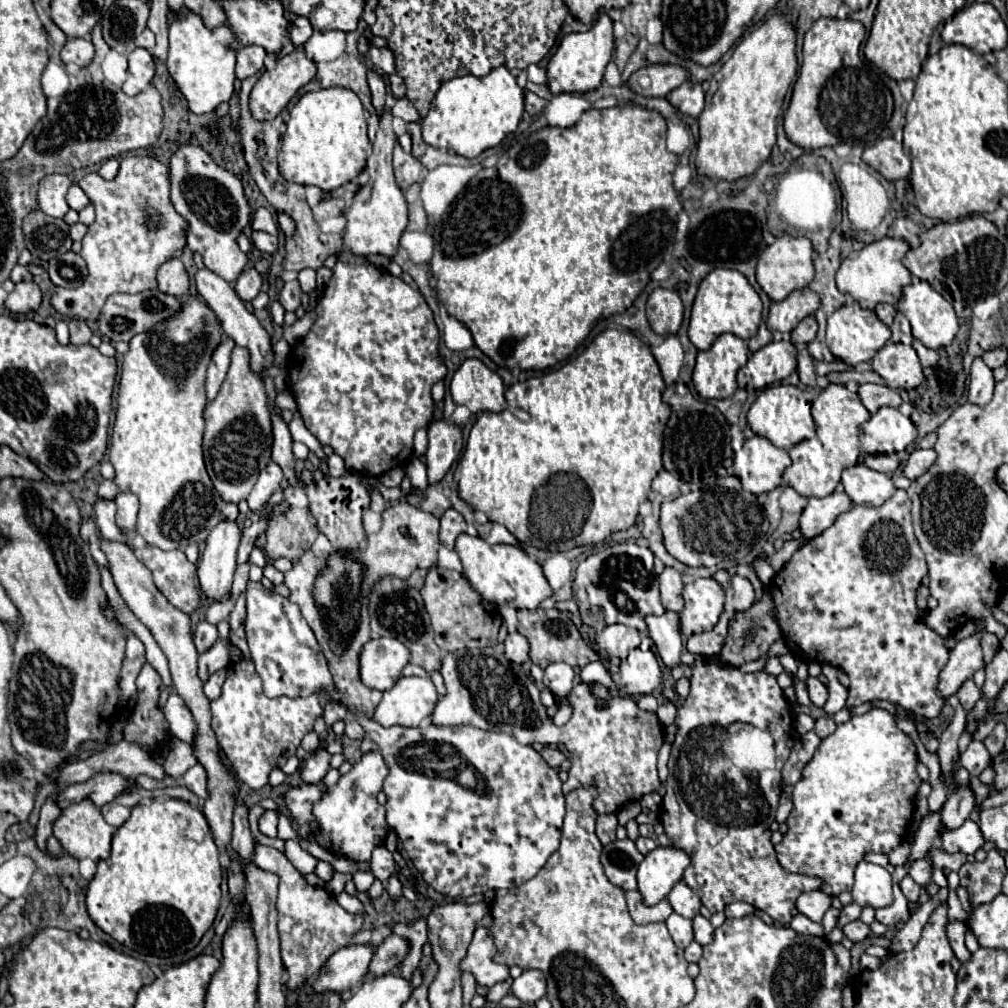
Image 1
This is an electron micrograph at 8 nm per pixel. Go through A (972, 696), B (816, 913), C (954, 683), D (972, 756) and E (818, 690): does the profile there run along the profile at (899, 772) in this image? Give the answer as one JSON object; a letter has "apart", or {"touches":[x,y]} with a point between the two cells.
{"A":"apart","B":{"touches":[825,893]},"C":"apart","D":"apart","E":"apart"}

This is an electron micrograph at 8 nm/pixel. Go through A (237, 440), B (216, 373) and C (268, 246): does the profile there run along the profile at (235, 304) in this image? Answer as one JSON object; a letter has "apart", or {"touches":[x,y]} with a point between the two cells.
{"A":{"touches":[249,358]},"B":{"touches":[231,338]},"C":"apart"}

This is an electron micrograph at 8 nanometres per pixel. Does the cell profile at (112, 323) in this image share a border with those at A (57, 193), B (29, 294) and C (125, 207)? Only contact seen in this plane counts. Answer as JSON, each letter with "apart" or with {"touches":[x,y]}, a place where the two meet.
{"A":"apart","B":"apart","C":{"touches":[121,292]}}

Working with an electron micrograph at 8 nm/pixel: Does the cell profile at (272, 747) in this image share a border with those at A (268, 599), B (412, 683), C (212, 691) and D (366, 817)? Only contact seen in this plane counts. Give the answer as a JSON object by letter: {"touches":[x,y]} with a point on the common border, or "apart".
{"A":{"touches":[281,695]},"B":"apart","C":{"touches":[222,686]},"D":"apart"}

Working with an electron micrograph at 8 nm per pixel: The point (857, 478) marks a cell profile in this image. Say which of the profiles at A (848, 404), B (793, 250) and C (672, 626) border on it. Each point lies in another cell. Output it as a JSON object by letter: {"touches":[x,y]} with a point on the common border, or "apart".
{"A":{"touches":[846,468]},"B":"apart","C":"apart"}

